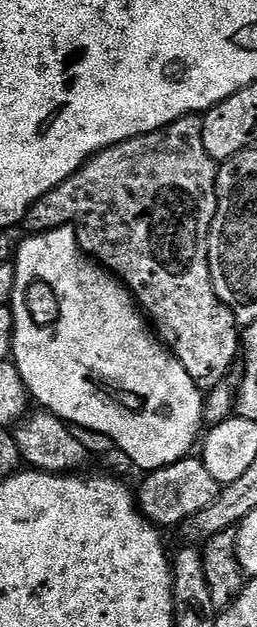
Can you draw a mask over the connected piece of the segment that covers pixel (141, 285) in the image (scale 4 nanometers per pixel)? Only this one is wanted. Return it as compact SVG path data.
M186 115L183 119L169 123L167 127L161 127L158 131L129 139L123 143L117 143L103 151L97 151L95 155L91 155L83 163L79 171L72 173L72 177L68 177L56 189L52 189L44 197L37 199L26 210L24 220L24 227L27 227L27 232L30 235L43 235L46 231L55 231L58 227L71 227L82 252L93 259L95 263L105 267L133 295L134 302L138 304L147 320L152 324L158 338L166 344L170 354L178 358L180 365L184 365L184 373L188 373L188 377L192 377L195 385L206 393L209 393L214 387L219 387L227 380L226 374L229 373L230 366L233 363L235 366L240 355L240 325L236 321L236 317L216 297L210 276L210 262L208 261L208 237L218 204L216 197L218 169L219 164L215 163L212 157L208 157L208 149L204 149L201 118L198 115Z

